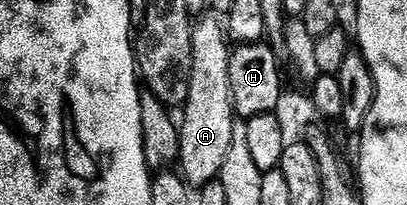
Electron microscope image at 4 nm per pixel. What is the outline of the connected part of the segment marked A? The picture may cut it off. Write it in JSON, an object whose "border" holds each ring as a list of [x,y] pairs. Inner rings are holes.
{"border":[[[215,17],[197,21],[192,28],[192,71],[188,82],[188,98],[184,101],[182,113],[184,119],[179,120],[179,173],[189,187],[201,188],[207,182],[219,179],[220,169],[226,160],[226,152],[230,152],[230,140],[234,140],[234,124],[237,119],[232,109],[232,93],[230,92],[230,39],[225,27],[215,22]]]}

